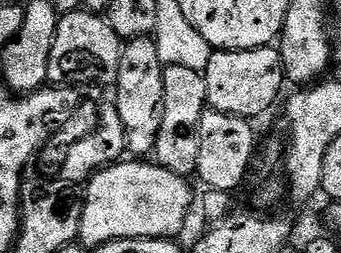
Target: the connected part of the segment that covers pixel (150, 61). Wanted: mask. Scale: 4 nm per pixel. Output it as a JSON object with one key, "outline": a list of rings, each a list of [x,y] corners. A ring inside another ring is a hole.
{"outline":[[[154,37],[133,38],[124,45],[113,104],[121,116],[121,124],[125,124],[127,154],[139,160],[154,155],[157,138],[161,133],[163,105],[165,104],[163,68],[161,56],[157,56],[157,44]]]}

